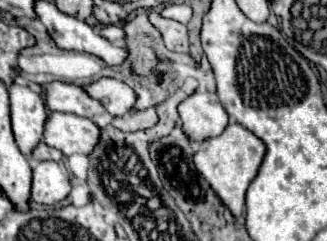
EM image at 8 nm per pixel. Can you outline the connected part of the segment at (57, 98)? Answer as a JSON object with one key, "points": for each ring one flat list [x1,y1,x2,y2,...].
{"points":[[50,83,44,87,44,97,46,105,50,111,62,111,62,113,72,113,80,117,94,117,104,113,104,107,92,99,84,87,70,85,70,83]]}

